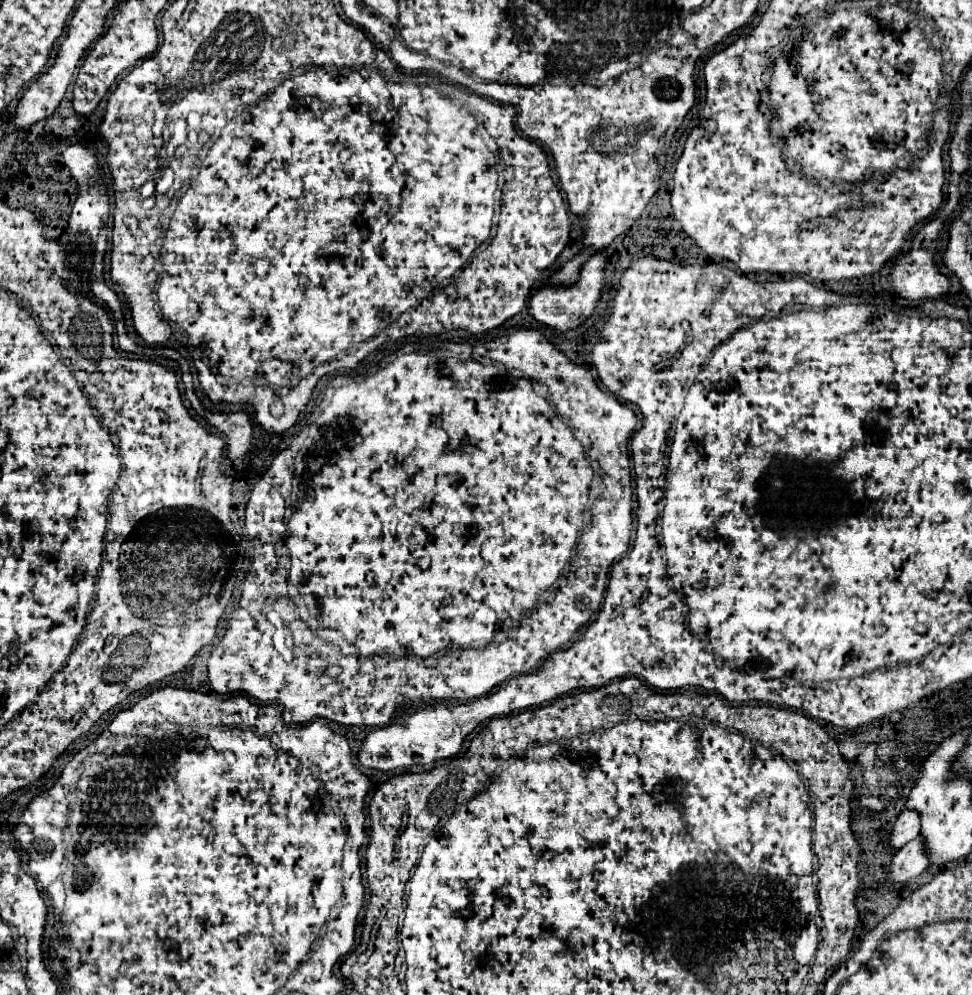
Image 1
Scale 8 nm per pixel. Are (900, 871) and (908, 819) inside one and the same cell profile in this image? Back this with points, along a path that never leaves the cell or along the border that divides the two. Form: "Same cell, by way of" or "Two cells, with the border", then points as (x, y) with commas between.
Two cells, with the border (896, 853), (899, 850), (901, 850), (901, 848), (903, 848), (903, 846), (905, 846), (907, 842), (910, 842), (911, 840), (918, 838), (920, 835)

